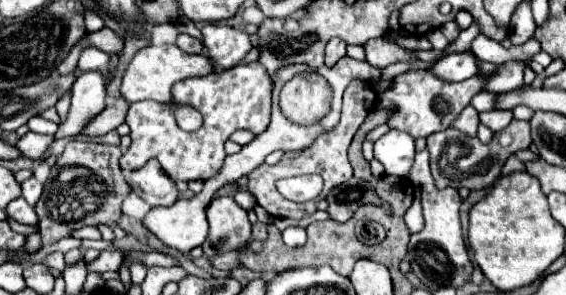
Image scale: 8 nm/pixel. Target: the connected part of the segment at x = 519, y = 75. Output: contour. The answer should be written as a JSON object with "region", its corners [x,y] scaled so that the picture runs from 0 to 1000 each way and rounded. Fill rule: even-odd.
{"region":[[[917,207],[892,214],[878,247],[860,261],[860,308],[871,315],[896,315],[924,288],[924,234],[928,220]]]}

